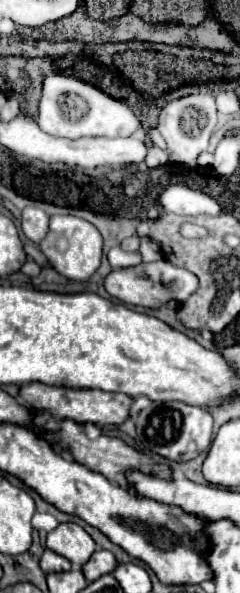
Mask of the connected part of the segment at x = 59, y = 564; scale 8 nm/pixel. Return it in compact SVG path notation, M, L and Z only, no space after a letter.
M46 549L40 559L40 567L44 573L54 573L54 571L70 571L72 563L66 557L60 557L58 553Z

